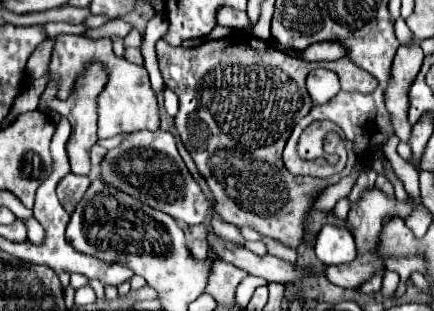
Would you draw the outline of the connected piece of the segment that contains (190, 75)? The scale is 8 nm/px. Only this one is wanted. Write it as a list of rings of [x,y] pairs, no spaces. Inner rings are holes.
[[[232,33],[232,35],[228,35],[228,37],[224,37],[224,39],[218,39],[218,41],[210,41],[210,39],[208,39],[208,41],[202,43],[202,47],[192,47],[192,49],[172,47],[172,45],[168,45],[166,41],[160,39],[160,41],[156,43],[156,53],[158,53],[158,63],[160,63],[160,73],[162,73],[162,77],[164,77],[164,85],[166,85],[168,89],[172,89],[172,91],[178,95],[178,99],[180,99],[180,111],[178,111],[178,115],[176,115],[176,119],[174,119],[174,121],[176,121],[176,129],[178,129],[178,133],[180,133],[180,137],[182,137],[184,147],[186,147],[188,153],[192,155],[192,159],[194,159],[194,163],[196,163],[200,175],[206,179],[206,183],[208,183],[208,187],[210,187],[210,191],[212,191],[212,197],[214,197],[214,203],[216,203],[216,213],[218,213],[226,223],[232,223],[232,225],[236,225],[236,227],[250,227],[250,229],[254,229],[254,231],[258,231],[258,233],[262,233],[262,235],[266,235],[266,237],[272,237],[272,239],[276,239],[276,241],[280,241],[280,243],[284,243],[284,245],[296,249],[300,243],[286,243],[286,239],[300,239],[300,235],[302,235],[302,221],[304,221],[304,215],[308,213],[308,209],[312,207],[314,197],[320,195],[320,191],[322,191],[324,187],[334,185],[343,177],[350,175],[354,163],[357,160],[354,151],[350,150],[353,146],[352,143],[345,137],[342,137],[346,142],[348,161],[344,170],[339,174],[333,175],[327,179],[294,177],[294,175],[284,167],[284,163],[282,163],[282,149],[284,149],[284,145],[286,145],[286,141],[288,141],[288,137],[290,137],[290,133],[292,133],[292,127],[294,127],[302,117],[306,117],[308,111],[312,109],[310,95],[308,95],[308,91],[306,91],[306,85],[304,85],[306,75],[310,73],[310,69],[326,67],[326,63],[306,63],[306,61],[300,61],[300,59],[296,59],[296,57],[292,57],[292,55],[288,55],[288,53],[284,53],[284,51],[280,51],[280,49],[276,49],[274,45],[270,45],[270,43],[262,41],[262,39],[256,39],[256,37],[252,37],[252,35],[246,35],[246,33]]]

